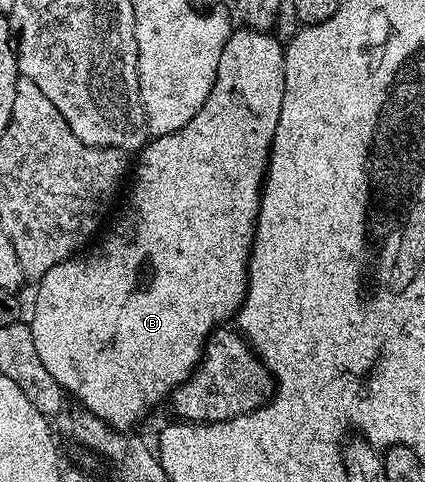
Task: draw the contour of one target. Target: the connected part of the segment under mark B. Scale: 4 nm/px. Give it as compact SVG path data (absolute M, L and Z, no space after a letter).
M247 28L233 29L229 33L226 44L222 48L222 56L218 60L218 72L214 76L214 88L210 88L210 96L202 108L198 108L198 116L194 116L181 130L173 134L162 134L153 137L139 151L140 163L136 166L136 175L132 178L132 187L128 190L128 199L124 202L124 211L116 222L112 234L108 234L96 247L77 252L71 258L62 260L62 264L54 264L46 276L38 279L40 286L36 290L36 303L30 306L30 325L34 336L34 348L38 351L46 372L58 380L58 384L69 395L72 394L81 403L83 409L98 416L115 430L125 432L136 428L136 425L159 404L167 399L172 391L196 373L204 357L204 348L212 331L231 323L240 312L240 306L248 291L248 258L252 255L252 244L256 240L256 221L260 211L260 192L264 189L264 180L268 176L268 159L272 157L272 141L278 132L278 120L282 116L282 100L284 99L284 56L285 47L280 47L271 33Z

